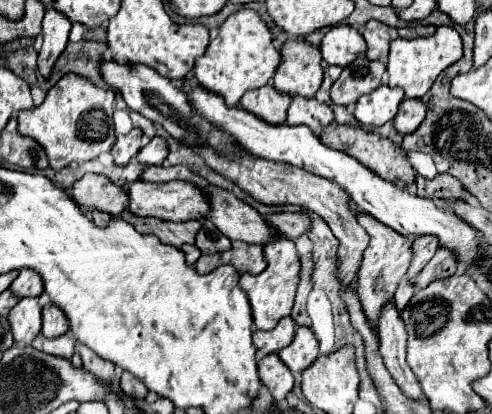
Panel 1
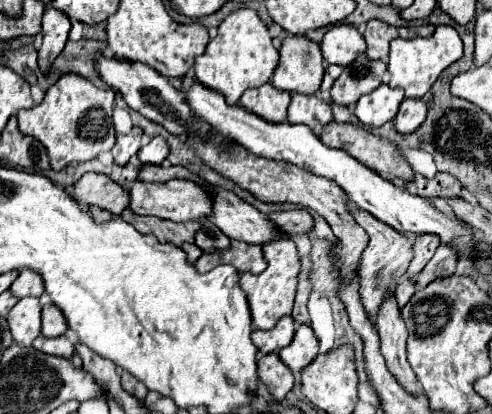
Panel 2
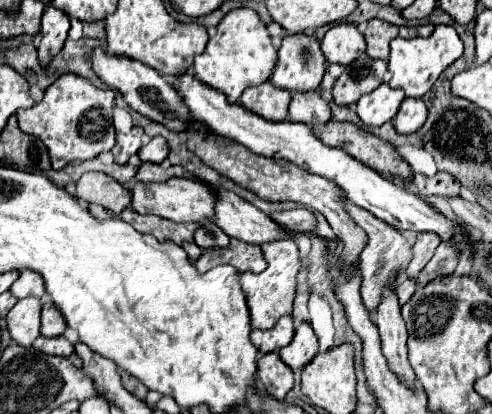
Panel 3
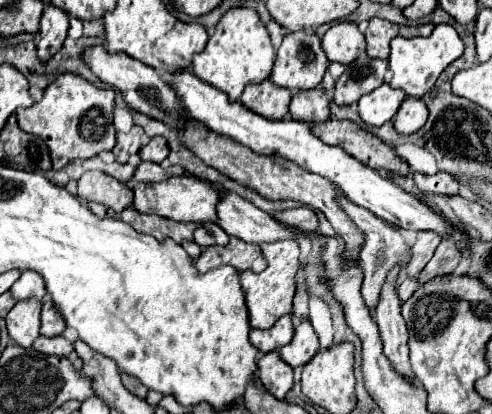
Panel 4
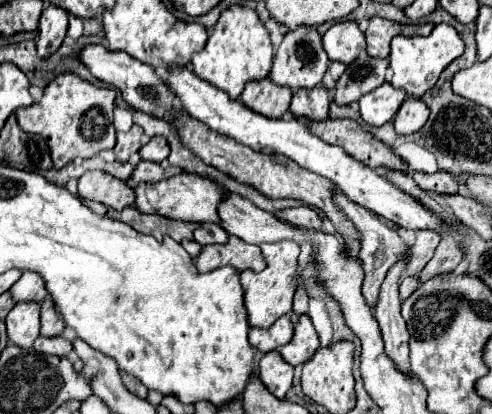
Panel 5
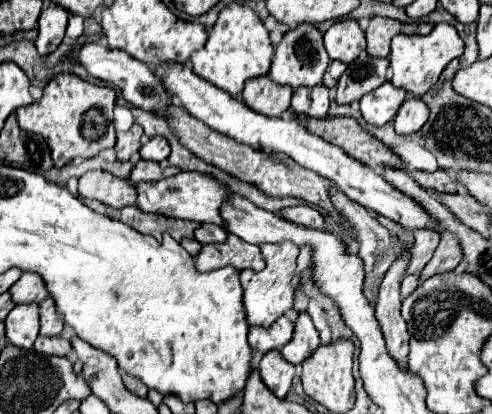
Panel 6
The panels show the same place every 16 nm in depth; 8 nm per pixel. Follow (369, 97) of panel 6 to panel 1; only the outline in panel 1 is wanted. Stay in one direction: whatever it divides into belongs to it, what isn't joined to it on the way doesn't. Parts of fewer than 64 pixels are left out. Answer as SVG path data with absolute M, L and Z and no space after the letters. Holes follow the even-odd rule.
M378 86L372 94L358 98L354 116L362 126L382 126L396 116L402 100L404 100L402 88Z

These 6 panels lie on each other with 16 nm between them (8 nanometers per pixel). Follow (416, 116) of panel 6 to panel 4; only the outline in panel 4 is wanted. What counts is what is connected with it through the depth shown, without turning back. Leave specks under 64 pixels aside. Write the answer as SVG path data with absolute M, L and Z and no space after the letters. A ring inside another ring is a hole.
M406 98L394 116L394 128L398 134L412 134L424 126L428 108L420 98Z

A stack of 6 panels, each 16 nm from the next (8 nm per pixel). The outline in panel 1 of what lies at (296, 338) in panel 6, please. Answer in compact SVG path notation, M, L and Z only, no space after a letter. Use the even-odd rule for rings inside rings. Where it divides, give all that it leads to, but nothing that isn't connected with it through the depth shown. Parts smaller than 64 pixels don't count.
M300 326L296 328L296 336L292 340L290 346L286 346L284 350L278 352L280 360L296 374L306 370L312 362L316 362L318 358L318 340L312 334L310 328Z

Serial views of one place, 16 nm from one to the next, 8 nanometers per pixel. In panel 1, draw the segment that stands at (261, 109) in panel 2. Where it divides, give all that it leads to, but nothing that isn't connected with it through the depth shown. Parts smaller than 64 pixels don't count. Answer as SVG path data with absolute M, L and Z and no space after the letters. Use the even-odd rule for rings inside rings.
M268 84L264 88L248 90L240 100L240 108L252 112L254 116L260 116L260 120L268 120L268 124L284 124L288 106L290 98L276 92L276 88Z

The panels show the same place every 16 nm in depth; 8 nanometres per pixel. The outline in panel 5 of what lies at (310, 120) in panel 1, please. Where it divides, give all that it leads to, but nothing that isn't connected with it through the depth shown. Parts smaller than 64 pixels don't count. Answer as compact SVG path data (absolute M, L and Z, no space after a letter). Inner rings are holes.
M316 86L310 90L298 90L292 96L292 104L290 104L290 114L294 118L304 118L304 120L326 120L328 118L328 96L326 96L326 88Z

